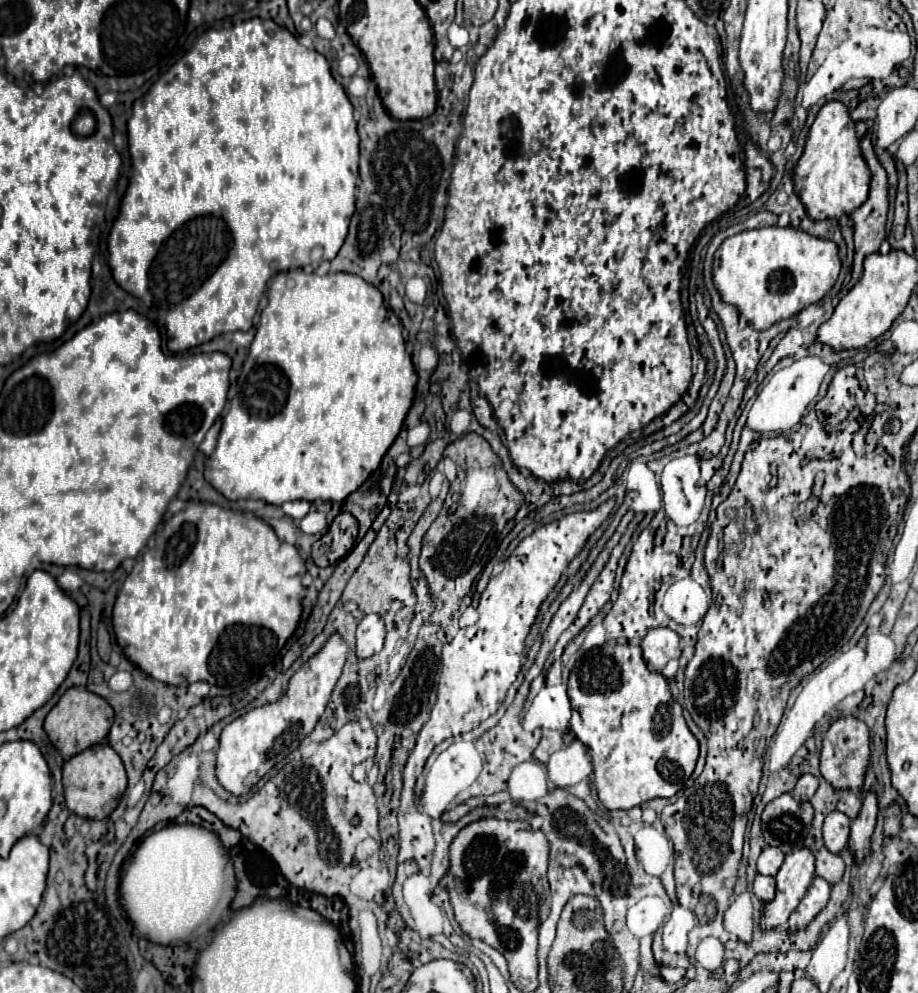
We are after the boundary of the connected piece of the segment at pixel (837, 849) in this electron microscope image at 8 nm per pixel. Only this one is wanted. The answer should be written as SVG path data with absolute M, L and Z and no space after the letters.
M831 812L825 818L823 824L823 840L825 840L825 848L833 854L841 854L843 848L847 848L847 840L849 840L849 826L851 820L841 814L841 812Z

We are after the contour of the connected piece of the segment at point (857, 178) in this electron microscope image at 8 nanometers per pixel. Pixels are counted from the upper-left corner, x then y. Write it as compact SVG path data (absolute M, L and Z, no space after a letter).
M831 100L819 110L809 130L805 152L795 166L793 180L795 194L801 198L807 214L813 220L851 214L853 208L859 208L869 198L869 168L865 164L865 158L861 156L855 122L841 102Z

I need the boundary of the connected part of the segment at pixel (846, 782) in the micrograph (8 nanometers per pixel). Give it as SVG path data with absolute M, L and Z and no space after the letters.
M839 718L831 724L827 734L823 736L823 748L821 748L821 776L837 790L851 790L855 794L861 792L865 770L869 766L869 728L865 722L857 718Z

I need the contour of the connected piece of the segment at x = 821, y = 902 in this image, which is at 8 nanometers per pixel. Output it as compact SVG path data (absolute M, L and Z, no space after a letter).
M817 876L817 880L811 884L805 898L801 900L799 908L791 914L791 922L787 922L787 930L793 934L807 928L807 924L813 922L813 918L827 906L829 894L831 894L831 886Z

